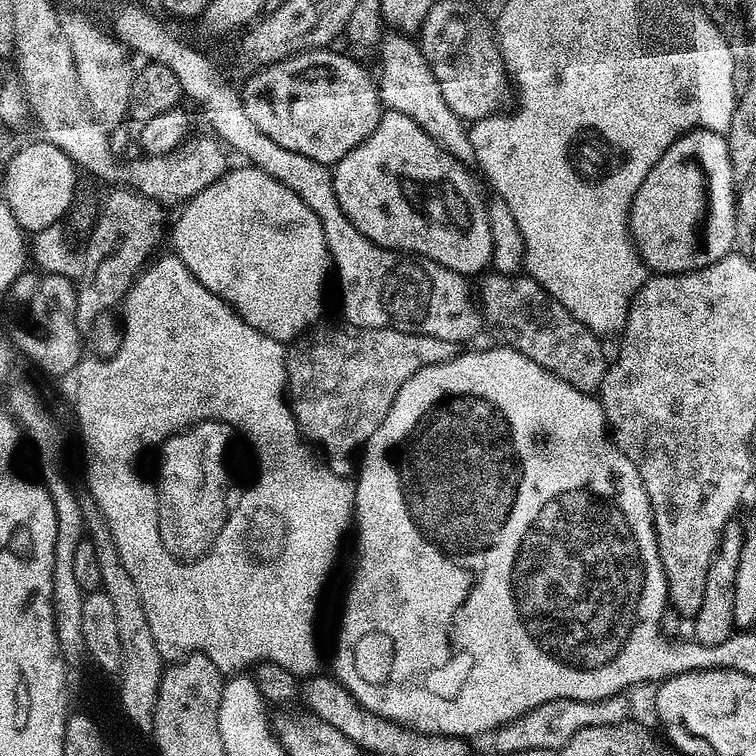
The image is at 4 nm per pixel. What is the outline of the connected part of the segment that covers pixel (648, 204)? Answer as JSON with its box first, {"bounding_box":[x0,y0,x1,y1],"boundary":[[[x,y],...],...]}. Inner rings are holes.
{"bounding_box":[628,128,737,274],"boundary":[[[696,128],[693,132],[687,132],[685,136],[679,136],[674,143],[658,158],[658,166],[648,168],[643,173],[638,194],[634,194],[634,202],[628,205],[628,232],[632,238],[632,244],[640,255],[640,261],[645,269],[652,274],[675,274],[677,272],[693,272],[702,270],[722,258],[726,258],[733,251],[736,244],[736,194],[737,183],[732,175],[732,163],[728,153],[728,141],[721,133],[711,132],[705,128]]]}

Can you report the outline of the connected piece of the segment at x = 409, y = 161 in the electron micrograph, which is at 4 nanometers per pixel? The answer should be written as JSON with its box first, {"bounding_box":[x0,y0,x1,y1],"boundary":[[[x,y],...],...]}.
{"bounding_box":[332,110,492,278],"boundary":[[[388,110],[381,115],[376,129],[354,150],[350,150],[346,158],[334,165],[332,181],[334,194],[346,218],[370,242],[390,251],[430,259],[472,278],[475,272],[483,273],[491,265],[492,240],[486,197],[480,193],[481,181],[475,175],[472,177],[467,170],[442,145],[436,144],[414,118]]]}

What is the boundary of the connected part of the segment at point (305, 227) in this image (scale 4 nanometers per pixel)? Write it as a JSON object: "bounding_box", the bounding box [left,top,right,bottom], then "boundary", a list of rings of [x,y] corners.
{"bounding_box":[172,167,330,342],"boundary":[[[229,167],[221,180],[206,186],[206,190],[202,190],[193,200],[189,200],[179,209],[180,221],[172,228],[172,244],[177,248],[173,249],[178,253],[180,260],[186,262],[190,274],[194,274],[198,282],[202,282],[202,286],[210,290],[210,294],[218,294],[218,298],[226,301],[250,326],[254,326],[259,332],[264,332],[268,336],[286,332],[287,338],[285,339],[291,342],[301,332],[308,331],[319,321],[316,319],[319,318],[320,311],[324,308],[324,279],[330,276],[330,259],[326,238],[323,236],[322,222],[319,221],[318,214],[310,210],[310,206],[306,206],[306,202],[302,202],[298,194],[294,194],[294,190],[290,190],[282,182],[278,182],[273,176],[263,172],[261,168],[243,167]]]}

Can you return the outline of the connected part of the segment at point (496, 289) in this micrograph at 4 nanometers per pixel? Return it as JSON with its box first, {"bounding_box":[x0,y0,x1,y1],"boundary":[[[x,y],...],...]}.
{"bounding_box":[478,270,609,394],"boundary":[[[492,270],[484,278],[480,284],[478,307],[487,331],[492,331],[503,347],[526,354],[530,362],[538,362],[538,366],[562,378],[570,386],[589,394],[595,393],[609,366],[602,356],[601,337],[578,322],[566,306],[557,302],[531,276]]]}

